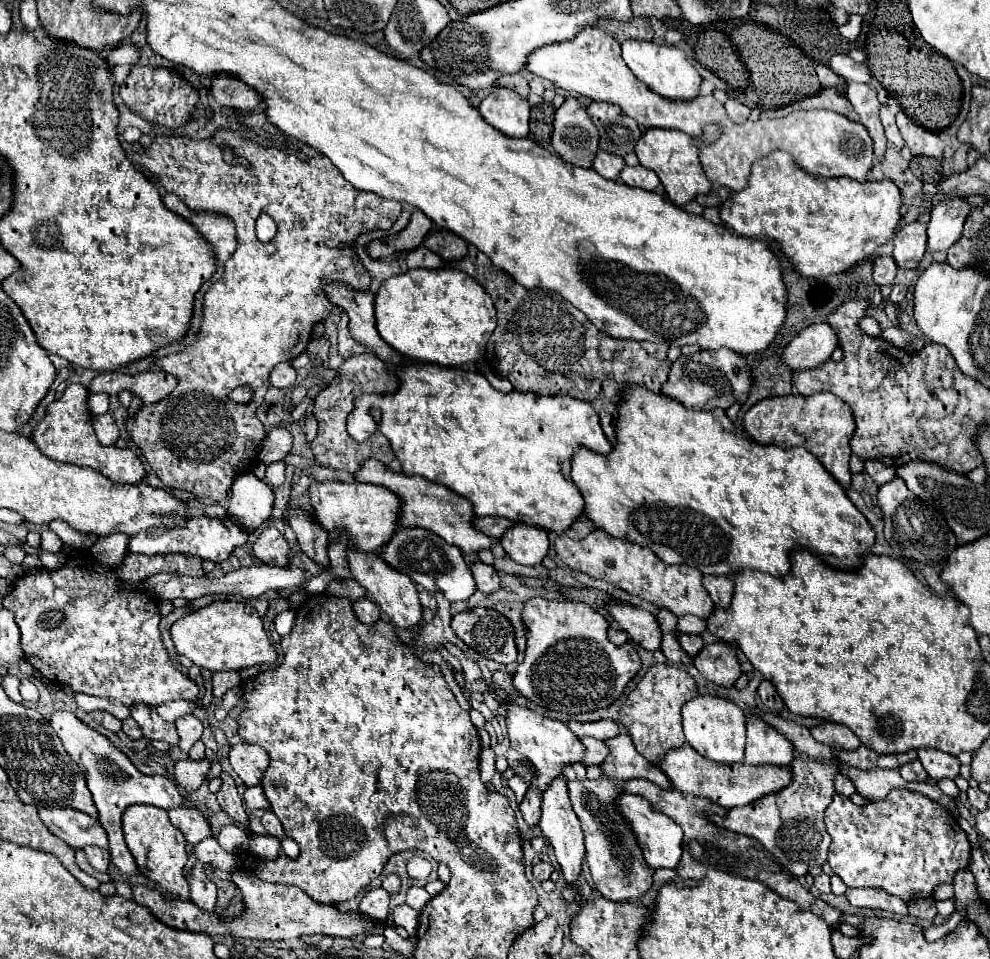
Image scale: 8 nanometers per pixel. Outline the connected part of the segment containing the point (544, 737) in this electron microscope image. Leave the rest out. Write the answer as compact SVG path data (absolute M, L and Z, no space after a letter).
M508 706L506 724L508 724L508 736L512 742L512 748L518 750L520 756L530 760L534 764L534 770L536 770L536 776L532 778L528 792L526 792L524 800L520 802L520 812L522 812L524 820L534 826L540 820L540 794L548 788L548 782L552 782L552 778L562 776L564 766L582 764L584 744L566 724L542 718L540 714L534 714L522 706Z

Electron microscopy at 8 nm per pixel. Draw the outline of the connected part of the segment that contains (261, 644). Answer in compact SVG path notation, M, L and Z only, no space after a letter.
M236 600L212 602L176 620L172 624L172 642L182 656L190 658L198 668L206 668L210 672L242 670L256 664L270 664L278 658L264 632L260 614L252 606Z

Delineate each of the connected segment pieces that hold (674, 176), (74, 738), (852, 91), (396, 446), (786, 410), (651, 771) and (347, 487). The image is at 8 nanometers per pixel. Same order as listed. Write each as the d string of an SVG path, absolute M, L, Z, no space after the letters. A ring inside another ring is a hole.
M706 126L704 134L700 134L700 138L692 138L690 134L684 134L678 130L648 128L642 134L640 142L636 144L634 152L642 166L652 168L658 174L668 198L676 206L682 206L682 204L694 200L698 194L708 194L708 190L710 190L710 182L704 176L698 154L700 154L700 146L708 146L708 142L712 142L712 138L716 138L716 126Z
M58 710L50 716L50 726L54 728L54 732L60 736L66 752L74 758L74 762L80 766L80 770L86 776L88 782L88 790L94 796L94 804L98 808L100 814L100 824L104 826L108 840L110 840L110 856L112 862L116 864L118 870L122 870L128 876L138 876L142 874L140 868L134 862L134 856L130 854L126 842L124 842L124 834L122 834L122 812L132 806L132 804L152 804L164 810L170 808L180 808L184 806L184 798L178 792L178 786L168 780L166 776L146 776L142 772L136 770L136 766L130 762L130 758L118 750L106 736L102 736L100 732L96 732L94 728L86 726L76 714L66 712L66 710Z
M848 82L846 96L852 102L854 110L858 112L860 122L870 132L870 138L874 140L874 156L876 156L876 160L882 162L884 154L886 154L886 136L884 136L884 128L882 128L880 116L878 116L880 102L876 98L876 92L868 84Z
M436 364L398 366L396 378L398 390L394 394L374 392L354 400L354 410L348 416L348 434L352 438L366 440L378 428L370 416L370 408L378 408L382 414L380 432L390 440L394 456L402 464L402 474L428 478L468 498L474 504L476 516L500 516L554 532L566 530L580 516L584 500L570 482L572 450L574 446L586 446L598 454L608 454L612 448L600 428L598 414L588 402L572 396L540 396L516 390L502 394L478 372Z
M830 392L812 394L812 396L776 396L768 400L760 400L754 404L744 416L744 428L752 440L758 444L774 444L774 446L804 446L812 452L822 466L840 482L844 490L850 488L850 440L854 436L856 424L848 406L840 398Z
M618 734L612 740L606 740L606 744L610 746L610 754L600 764L602 774L606 778L620 780L620 782L628 782L632 778L644 778L664 790L674 788L672 782L662 774L660 768L652 766L646 758L642 758L636 752L628 734Z
M322 482L310 486L310 502L318 524L324 530L344 530L358 550L380 550L380 546L384 546L384 542L388 542L388 538L392 538L400 528L400 522L396 522L396 518L400 518L400 500L392 490L384 490L374 484Z

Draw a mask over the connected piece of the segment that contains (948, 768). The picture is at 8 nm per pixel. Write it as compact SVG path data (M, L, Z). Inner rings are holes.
M924 748L918 752L918 758L924 766L924 770L928 772L930 778L934 780L942 780L942 778L950 778L954 780L958 776L960 770L960 760L956 756L944 754L940 750L932 750L932 748Z

